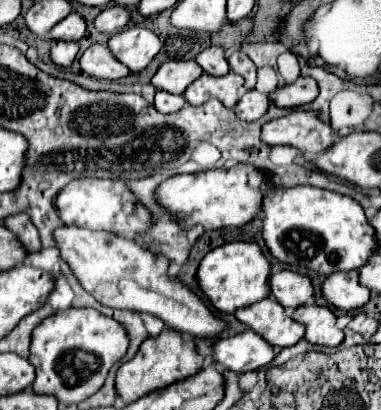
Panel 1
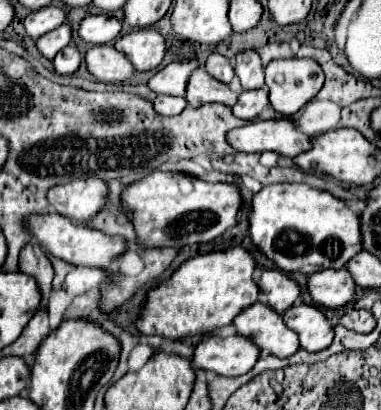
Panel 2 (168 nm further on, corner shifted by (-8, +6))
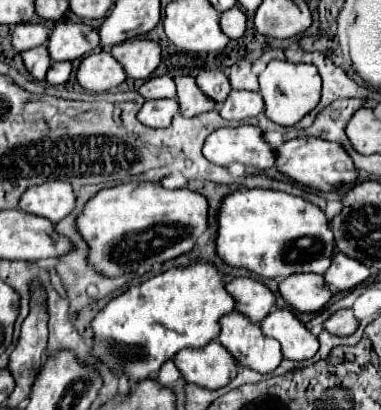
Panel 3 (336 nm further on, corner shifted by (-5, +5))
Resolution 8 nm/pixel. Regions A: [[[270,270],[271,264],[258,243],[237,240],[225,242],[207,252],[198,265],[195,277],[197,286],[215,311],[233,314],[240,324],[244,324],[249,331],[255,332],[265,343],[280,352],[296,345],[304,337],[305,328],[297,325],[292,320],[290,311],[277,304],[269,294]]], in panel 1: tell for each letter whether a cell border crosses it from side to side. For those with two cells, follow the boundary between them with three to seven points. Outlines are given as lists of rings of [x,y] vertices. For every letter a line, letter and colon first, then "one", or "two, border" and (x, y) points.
A: two, border (270, 297), (268, 296), (240, 307), (232, 313)

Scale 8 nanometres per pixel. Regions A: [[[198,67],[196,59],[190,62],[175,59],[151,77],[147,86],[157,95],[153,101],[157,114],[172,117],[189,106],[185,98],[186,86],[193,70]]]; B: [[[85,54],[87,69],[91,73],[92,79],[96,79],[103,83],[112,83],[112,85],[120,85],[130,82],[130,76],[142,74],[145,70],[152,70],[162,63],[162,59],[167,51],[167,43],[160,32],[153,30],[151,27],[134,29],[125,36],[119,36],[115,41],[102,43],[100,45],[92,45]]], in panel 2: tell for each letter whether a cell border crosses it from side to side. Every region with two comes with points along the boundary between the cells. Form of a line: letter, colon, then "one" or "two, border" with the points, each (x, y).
A: two, border (157, 95), (164, 93), (168, 95), (182, 95), (184, 97)
B: two, border (114, 42), (113, 45), (125, 55), (136, 73)

